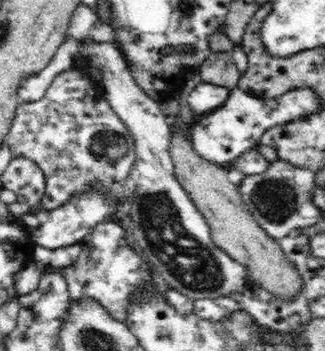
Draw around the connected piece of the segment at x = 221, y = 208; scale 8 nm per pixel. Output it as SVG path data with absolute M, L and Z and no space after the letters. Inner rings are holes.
M173 124L171 129L170 157L174 166L174 177L203 215L215 246L246 269L250 283L270 290L276 297L283 297L283 300L299 294L304 280L287 261L279 242L269 238L266 231L258 225L243 200L239 186L227 178L228 171L199 156L192 147L192 142L181 132L179 124Z

